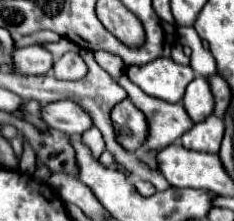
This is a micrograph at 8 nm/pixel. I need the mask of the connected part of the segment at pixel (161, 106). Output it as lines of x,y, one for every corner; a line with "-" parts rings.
127,75
117,79
119,85
127,91
127,97
147,115
149,121
149,139
147,149
163,149
173,141
181,139
193,127
193,119
187,115
181,103
167,103
145,95
137,85
133,85

